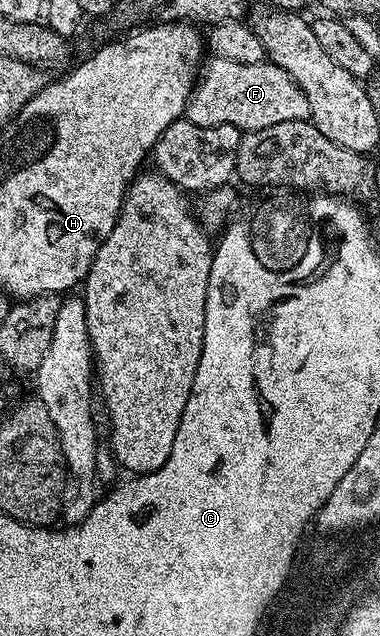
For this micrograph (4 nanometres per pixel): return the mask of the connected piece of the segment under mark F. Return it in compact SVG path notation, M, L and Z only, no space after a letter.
M211 57L206 60L195 80L195 88L187 98L185 118L193 125L233 125L240 133L246 133L269 129L269 125L281 125L281 121L310 120L311 114L309 101L299 83L276 63L264 61L257 65L241 65L237 61Z

